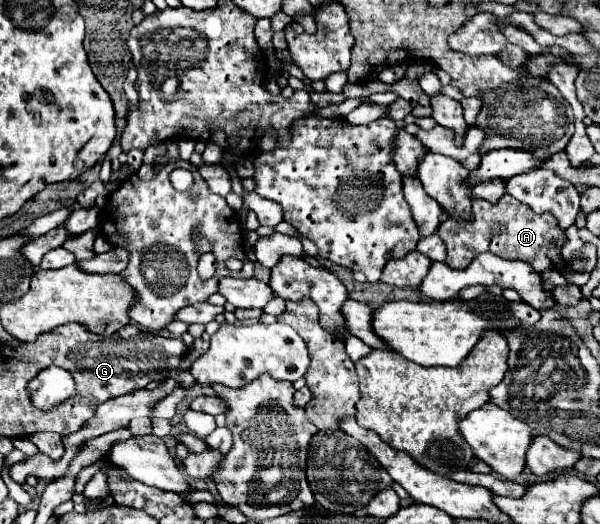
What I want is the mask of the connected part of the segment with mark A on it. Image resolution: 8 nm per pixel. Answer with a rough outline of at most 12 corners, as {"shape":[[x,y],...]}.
{"shape":[[505,193],[473,197],[469,221],[447,217],[437,235],[445,263],[479,253],[525,261],[541,275],[567,241],[551,213]]}

